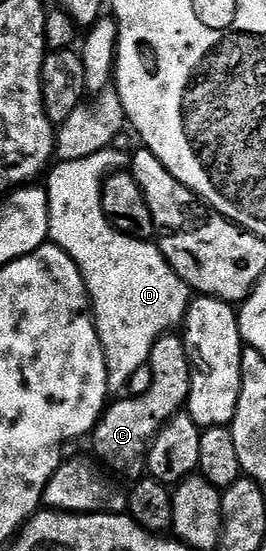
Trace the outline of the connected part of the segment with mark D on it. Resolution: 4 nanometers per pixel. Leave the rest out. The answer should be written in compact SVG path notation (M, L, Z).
M111 146L86 158L77 158L74 161L61 160L46 176L48 234L51 243L58 245L66 254L70 254L86 282L92 318L96 321L96 333L104 351L108 391L112 394L123 393L134 370L151 361L152 351L161 336L167 336L183 325L188 305L194 299L194 293L188 287L188 283L173 270L155 243L136 240L132 236L122 234L109 222L102 210L102 190L106 177L113 170L127 165L129 160L128 152L117 152Z

